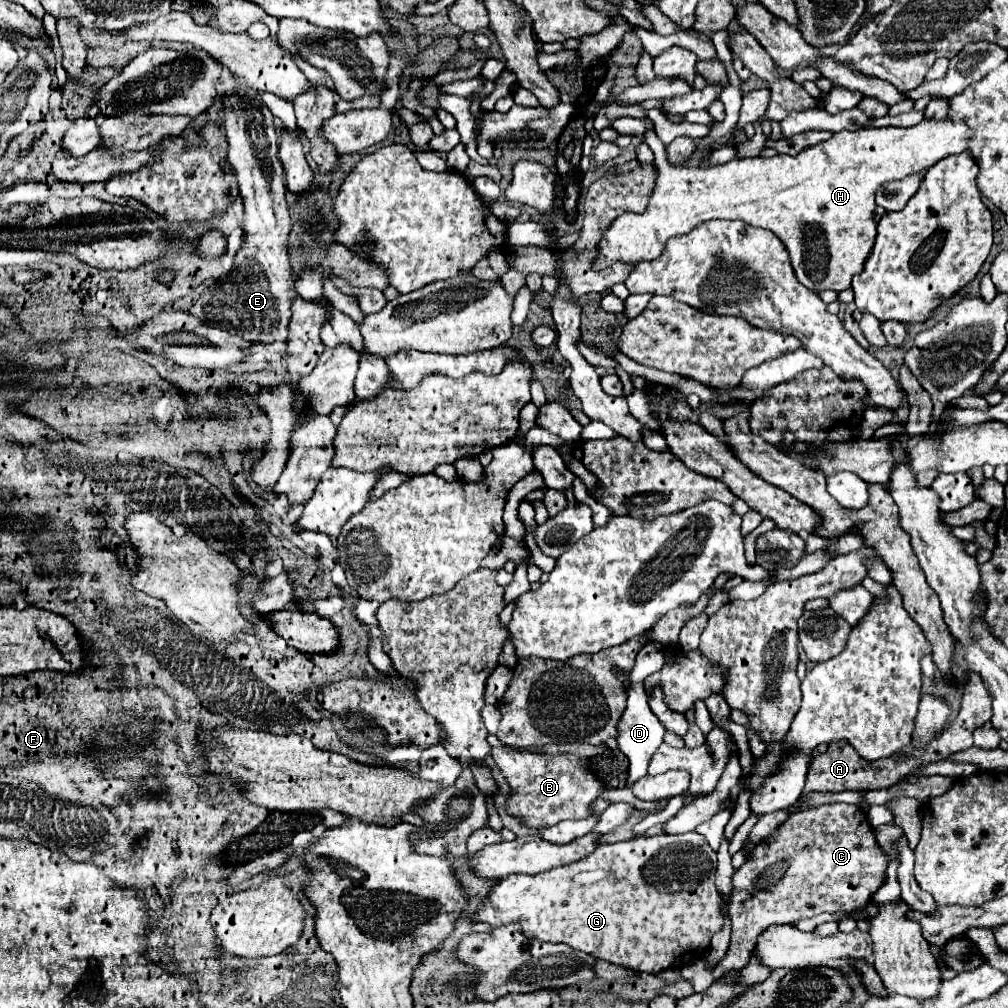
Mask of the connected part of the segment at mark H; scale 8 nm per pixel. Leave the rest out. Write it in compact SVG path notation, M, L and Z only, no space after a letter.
M925 118L911 128L865 128L855 132L837 132L823 144L803 150L797 156L777 154L773 158L743 158L731 160L723 166L715 168L677 168L667 162L666 147L657 137L655 131L649 130L644 140L652 150L659 176L655 180L655 188L651 192L647 210L643 214L625 212L617 220L611 222L607 232L599 242L599 254L593 260L593 268L599 272L609 268L615 262L639 264L655 260L663 254L663 248L669 238L689 234L697 224L727 218L727 220L745 220L751 226L767 228L781 238L785 248L789 250L791 264L795 268L797 280L813 292L823 290L847 290L851 288L851 278L863 268L867 256L871 254L877 224L873 220L875 210L875 190L889 182L901 180L915 172L925 172L925 168L935 166L939 160L951 154L961 154L967 150L973 132L963 124L963 120L933 120Z

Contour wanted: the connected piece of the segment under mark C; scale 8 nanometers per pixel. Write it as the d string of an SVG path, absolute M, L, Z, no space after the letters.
M827 804L789 816L773 834L757 844L757 848L751 852L751 858L745 860L745 864L733 876L733 896L729 904L729 916L733 922L731 946L727 956L713 970L713 980L719 982L727 974L743 970L753 954L759 932L763 932L767 926L789 924L793 920L813 918L823 912L853 914L865 908L871 902L871 896L883 884L885 868L887 858L873 836L865 808L853 804Z

